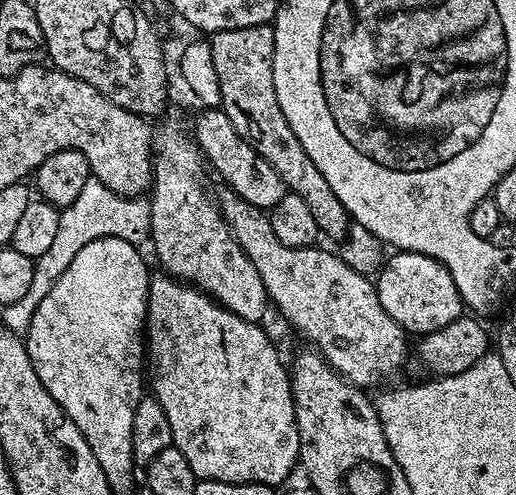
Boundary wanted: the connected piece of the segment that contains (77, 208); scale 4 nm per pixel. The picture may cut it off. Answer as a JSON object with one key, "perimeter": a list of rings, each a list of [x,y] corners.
{"perimeter":[[[92,177],[85,181],[85,189],[81,189],[77,201],[73,205],[62,208],[59,212],[59,224],[53,245],[49,245],[49,253],[41,253],[33,273],[33,285],[29,285],[29,296],[38,301],[53,289],[57,277],[69,269],[73,257],[77,257],[80,249],[85,249],[89,241],[97,241],[101,237],[121,237],[136,245],[142,244],[151,234],[151,205],[146,198],[118,195],[100,181]]]}

